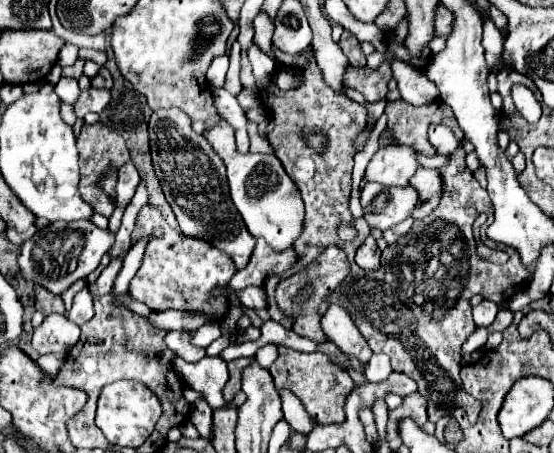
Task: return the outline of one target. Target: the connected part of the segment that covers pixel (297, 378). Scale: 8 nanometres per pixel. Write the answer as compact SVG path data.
M278 347L278 351L278 359L270 365L276 389L292 391L302 401L308 415L318 421L318 425L340 423L344 417L344 395L348 395L348 391L352 391L355 386L352 377L346 371L340 371L340 367L332 365L324 353L300 353L288 347Z

